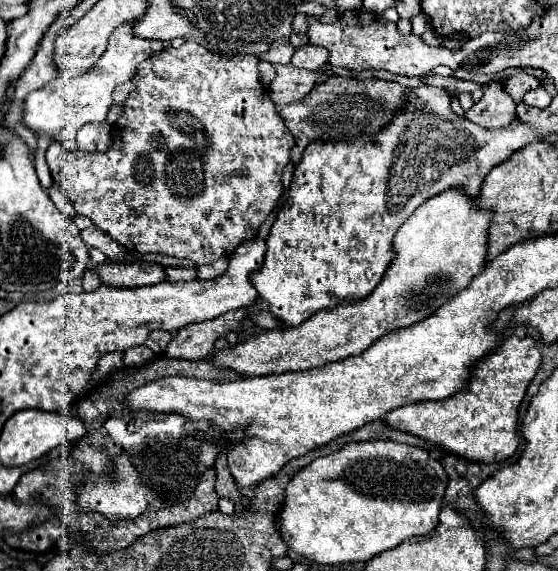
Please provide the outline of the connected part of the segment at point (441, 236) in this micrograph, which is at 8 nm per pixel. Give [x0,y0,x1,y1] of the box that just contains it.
[206,187,490,377]

